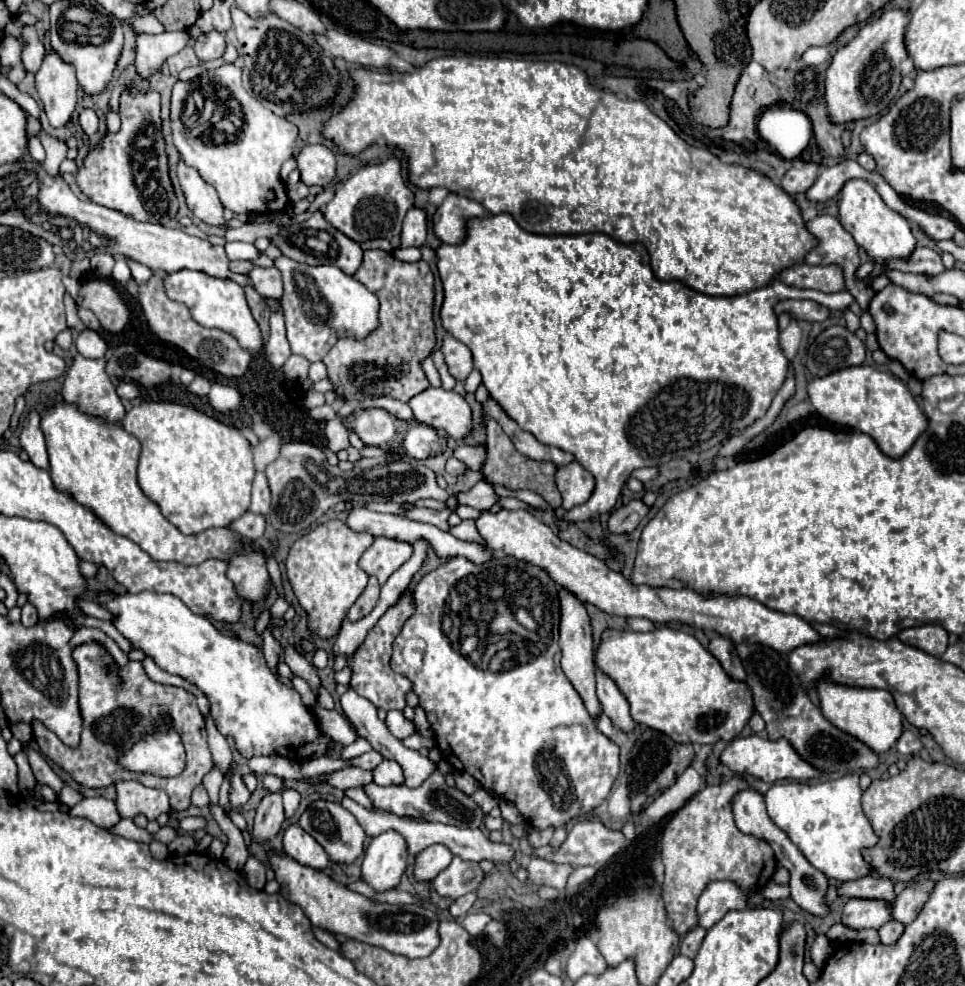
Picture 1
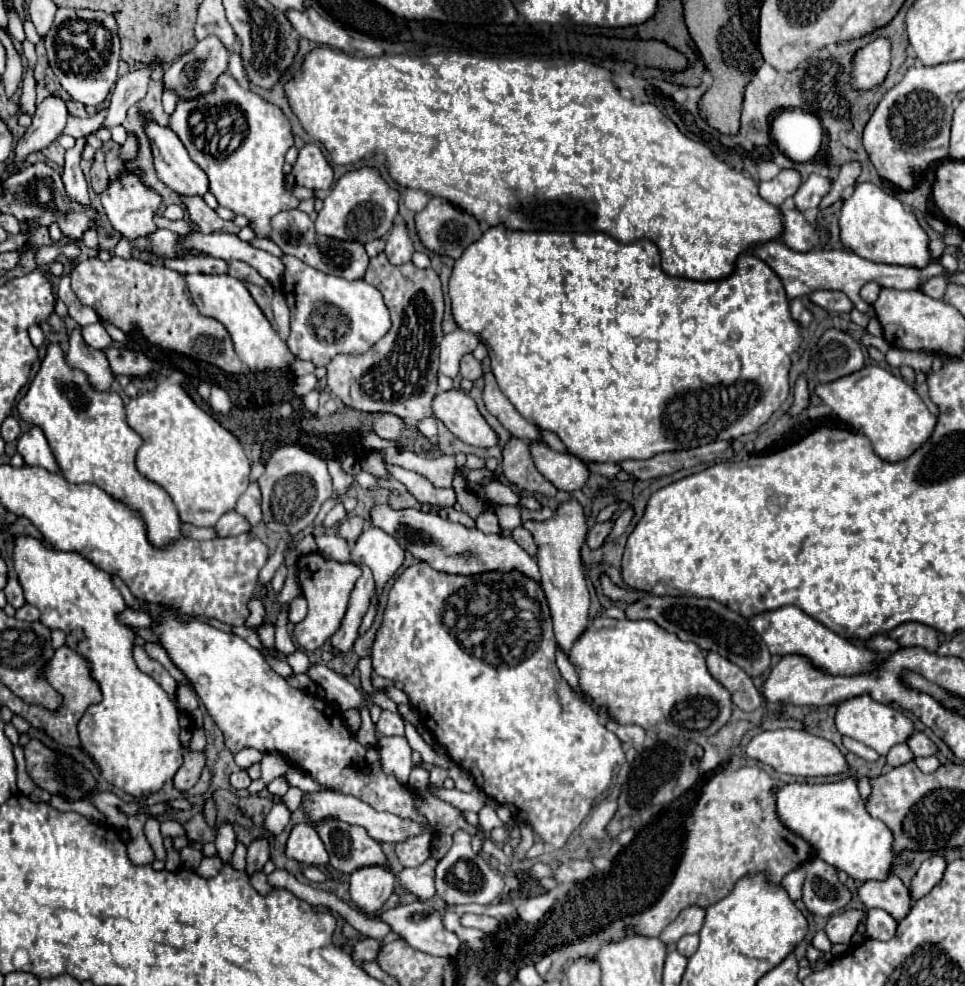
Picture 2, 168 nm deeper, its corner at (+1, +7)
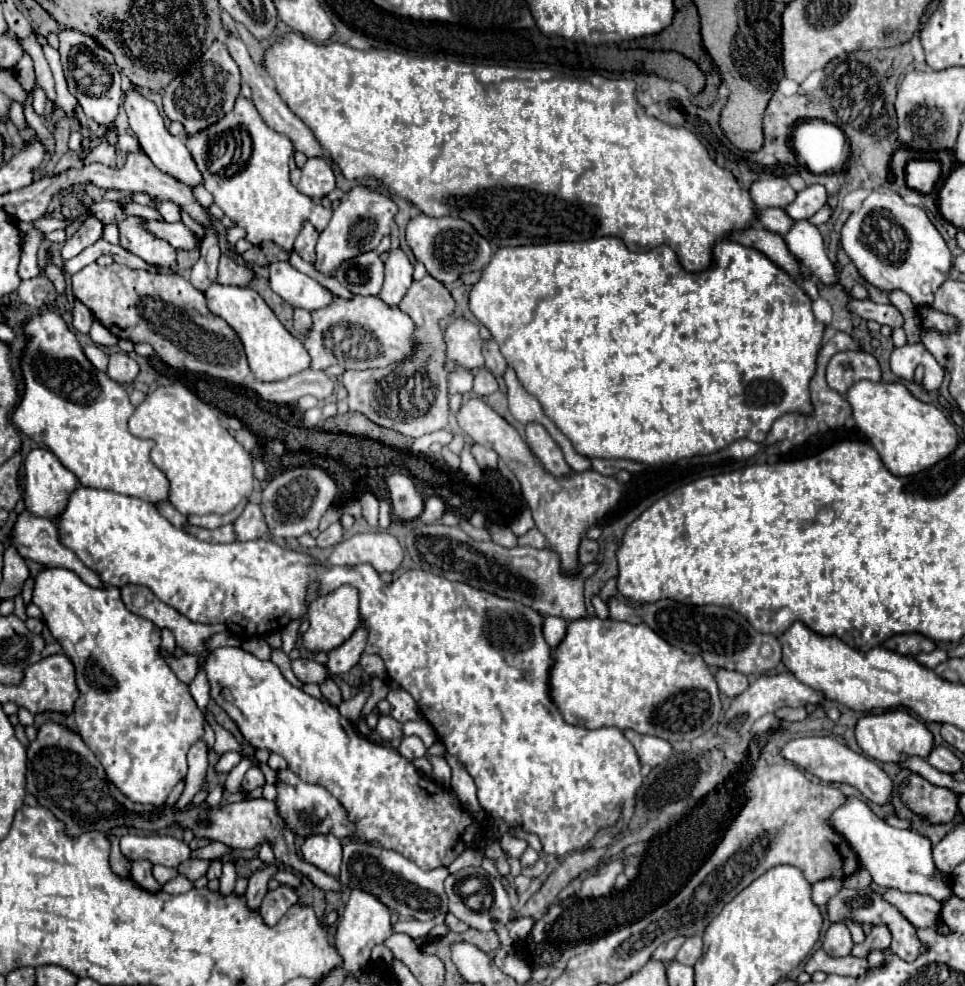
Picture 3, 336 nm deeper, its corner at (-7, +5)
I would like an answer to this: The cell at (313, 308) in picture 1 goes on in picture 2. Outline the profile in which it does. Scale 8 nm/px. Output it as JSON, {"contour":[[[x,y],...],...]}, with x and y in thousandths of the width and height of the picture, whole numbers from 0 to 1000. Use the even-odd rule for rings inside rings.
{"contour":[[[293,260],[291,264],[295,268],[293,298],[302,314],[302,339],[297,351],[310,365],[337,371],[349,359],[378,359],[387,347],[403,337],[403,312],[391,292],[378,284],[358,284],[335,278],[304,260]]]}

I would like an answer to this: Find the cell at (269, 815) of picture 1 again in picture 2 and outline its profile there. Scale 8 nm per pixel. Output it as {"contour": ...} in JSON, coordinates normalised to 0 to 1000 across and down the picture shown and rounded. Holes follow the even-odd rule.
{"contour":[[[270,850],[256,860],[256,880],[254,880],[256,888],[264,886],[266,882],[273,882],[277,872],[279,872],[279,856],[275,850]]]}

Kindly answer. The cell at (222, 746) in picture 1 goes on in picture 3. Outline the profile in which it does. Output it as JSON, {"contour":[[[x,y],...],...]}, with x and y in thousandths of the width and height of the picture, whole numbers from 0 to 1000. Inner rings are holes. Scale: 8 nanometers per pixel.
{"contour":[[[260,777],[252,789],[252,799],[258,803],[258,801],[264,801],[266,797],[273,797],[275,795],[275,789],[273,789],[273,783],[270,779],[266,777]]]}

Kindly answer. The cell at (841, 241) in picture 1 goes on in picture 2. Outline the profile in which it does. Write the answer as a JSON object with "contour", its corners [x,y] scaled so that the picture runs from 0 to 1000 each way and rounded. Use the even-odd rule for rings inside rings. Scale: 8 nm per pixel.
{"contour":[[[809,213],[809,221],[811,221],[809,245],[813,245],[818,252],[826,256],[836,256],[845,249],[851,249],[857,243],[853,235],[842,233],[842,229],[834,223],[834,219],[828,213]]]}

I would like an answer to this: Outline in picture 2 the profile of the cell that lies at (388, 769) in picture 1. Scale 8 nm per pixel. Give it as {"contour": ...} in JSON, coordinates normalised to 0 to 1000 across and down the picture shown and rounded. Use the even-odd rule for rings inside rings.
{"contour":[[[405,746],[405,748],[393,748],[391,761],[395,765],[395,775],[401,785],[411,787],[413,793],[422,793],[424,783],[428,779],[426,771],[426,757],[420,746]]]}

